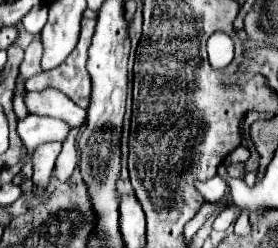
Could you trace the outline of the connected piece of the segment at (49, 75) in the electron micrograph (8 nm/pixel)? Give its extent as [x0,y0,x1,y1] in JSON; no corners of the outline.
[26,19,94,109]

